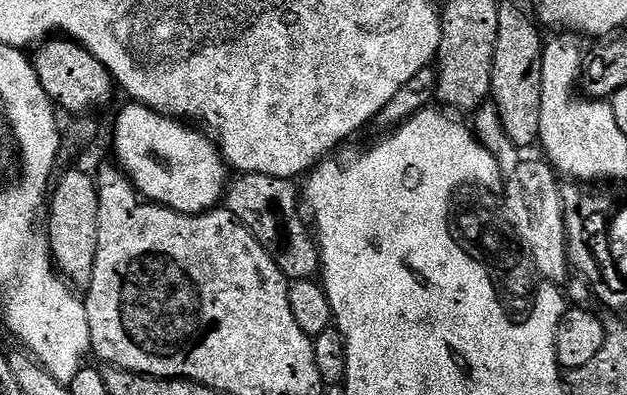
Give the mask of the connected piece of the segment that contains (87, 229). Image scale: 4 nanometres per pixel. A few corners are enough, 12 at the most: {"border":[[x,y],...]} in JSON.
{"border":[[65,168],[46,206],[60,276],[87,287],[98,255],[97,178]]}

